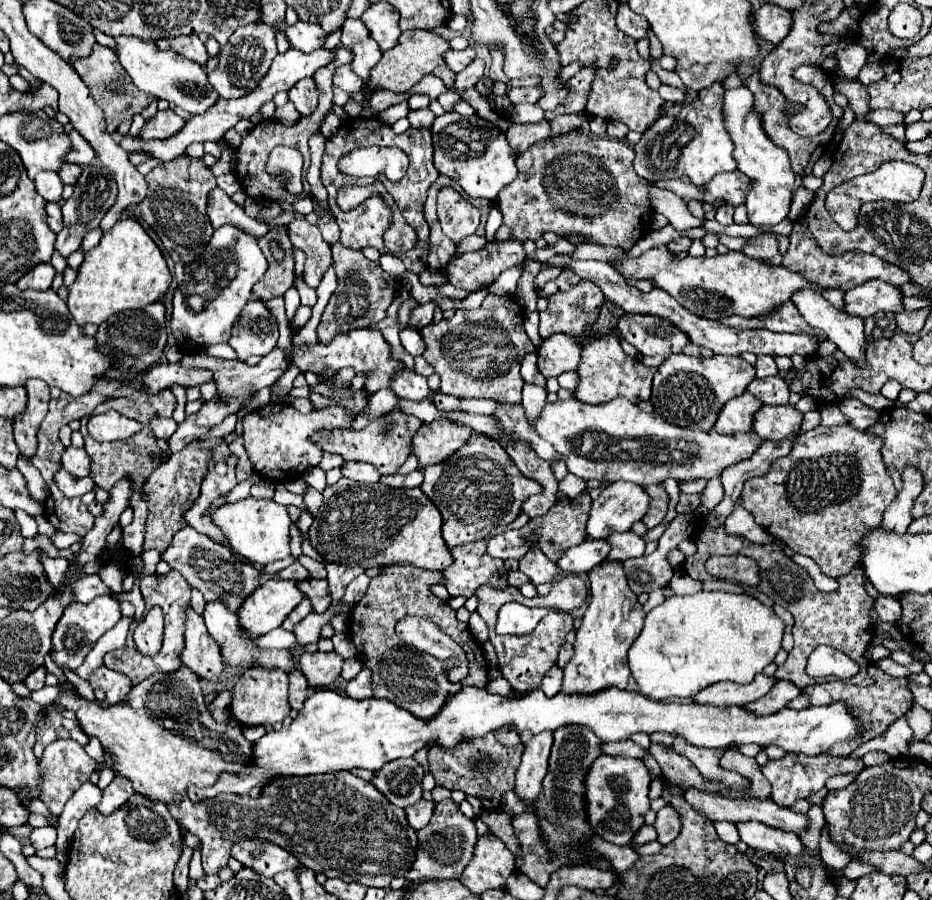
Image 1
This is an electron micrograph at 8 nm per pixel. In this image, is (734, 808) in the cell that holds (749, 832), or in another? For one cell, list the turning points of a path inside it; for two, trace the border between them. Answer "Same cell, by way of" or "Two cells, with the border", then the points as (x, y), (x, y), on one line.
Two cells, with the border (736, 824), (741, 822), (759, 821), (765, 823), (767, 826), (777, 827), (778, 829), (789, 831), (791, 832), (791, 834), (798, 834)

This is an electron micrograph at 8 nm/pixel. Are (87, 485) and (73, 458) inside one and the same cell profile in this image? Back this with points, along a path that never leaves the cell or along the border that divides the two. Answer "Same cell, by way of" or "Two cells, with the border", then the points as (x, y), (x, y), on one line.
Two cells, with the border (61, 468), (64, 469), (64, 471), (67, 471), (70, 475), (75, 475), (79, 478), (90, 476)

